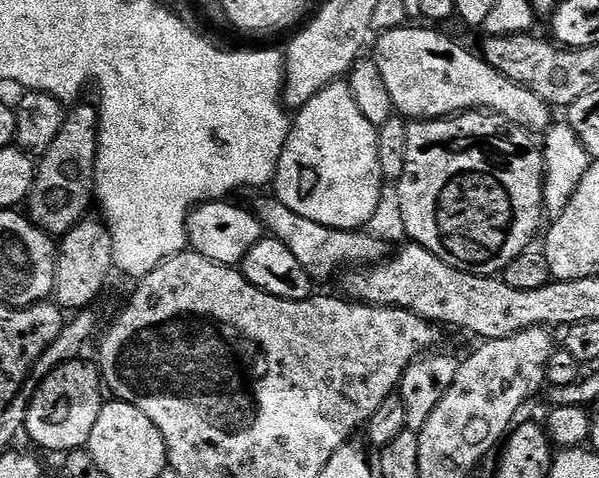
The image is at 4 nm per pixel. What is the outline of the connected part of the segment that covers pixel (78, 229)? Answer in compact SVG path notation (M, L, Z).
M82 218L67 234L61 235L56 246L58 263L52 298L66 312L77 312L91 307L94 304L92 302L105 288L106 281L110 278L110 270L115 269L110 230L105 221L95 218Z

